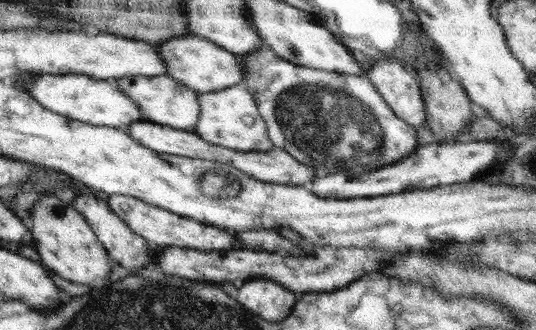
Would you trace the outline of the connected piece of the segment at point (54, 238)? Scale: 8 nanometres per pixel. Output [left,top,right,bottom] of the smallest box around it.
[30,194,112,288]

